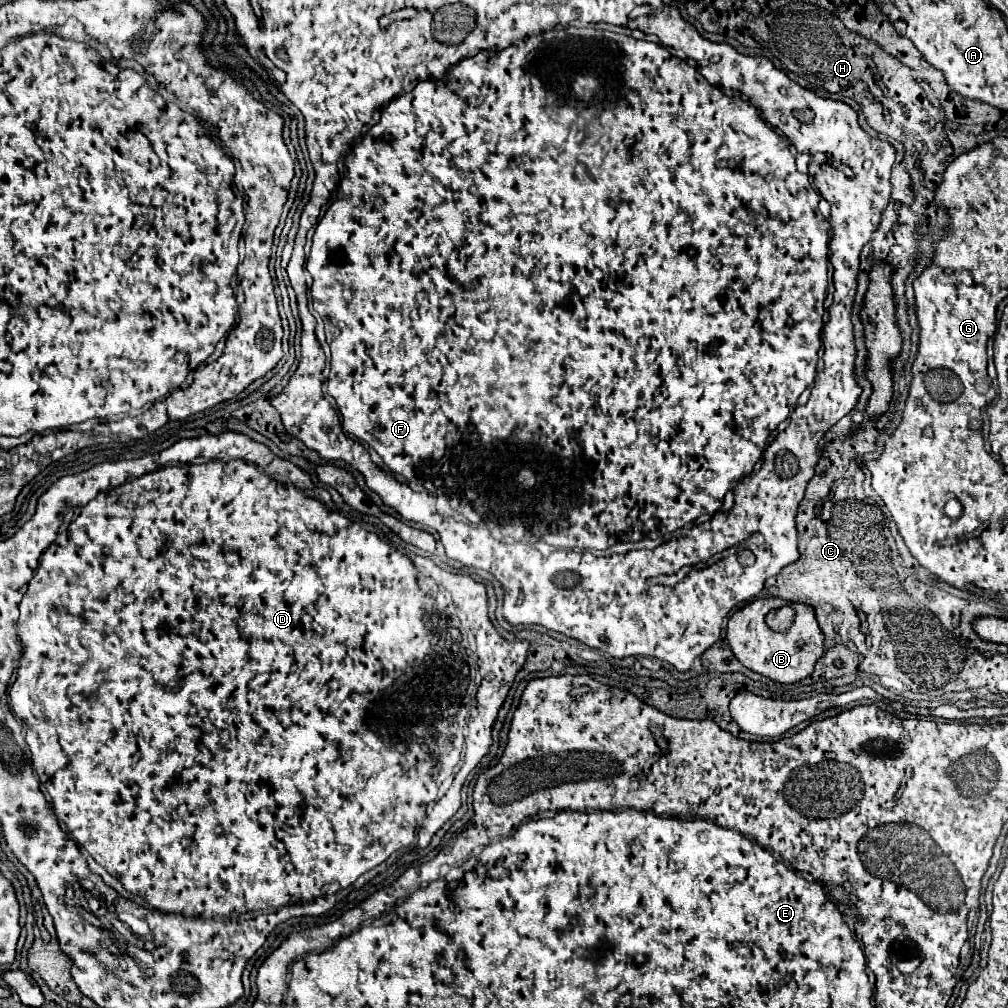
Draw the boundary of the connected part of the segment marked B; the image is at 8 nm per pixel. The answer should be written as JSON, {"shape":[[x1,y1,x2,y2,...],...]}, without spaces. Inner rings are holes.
{"shape":[[758,598,752,604,746,604,744,608,736,610,728,620,728,642,734,652,734,656,750,670,780,682,780,684,792,684,812,674,816,660,822,656,824,640,822,632,818,628,814,608,800,602,788,602,788,600,776,600,776,598],[776,604,790,604,796,612,794,624,786,632,772,632,764,616,776,608]]}

